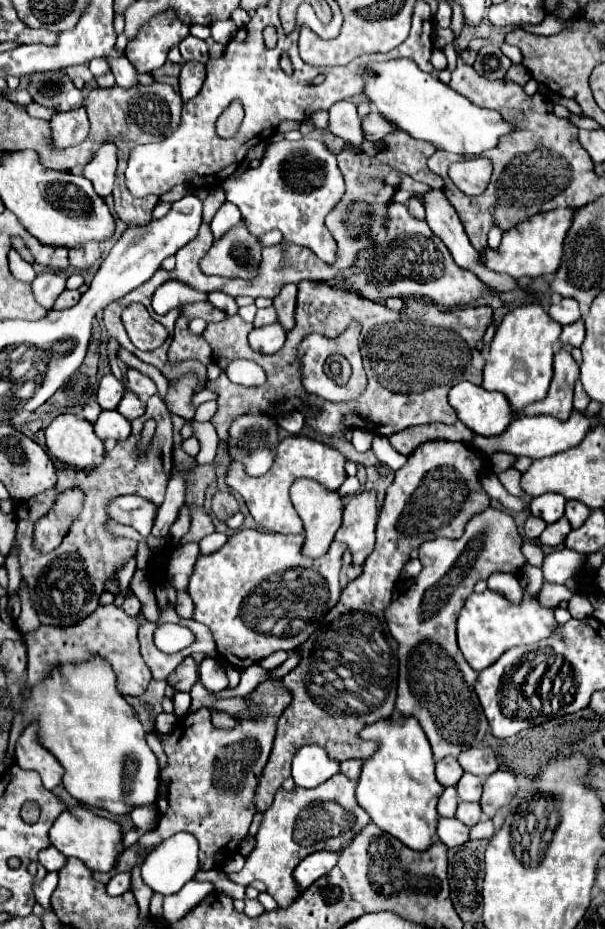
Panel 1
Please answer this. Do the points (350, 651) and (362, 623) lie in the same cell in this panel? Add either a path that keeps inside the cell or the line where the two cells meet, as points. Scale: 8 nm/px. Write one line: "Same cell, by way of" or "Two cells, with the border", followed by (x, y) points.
Same cell, by way of (357, 637)

